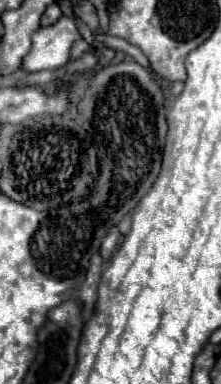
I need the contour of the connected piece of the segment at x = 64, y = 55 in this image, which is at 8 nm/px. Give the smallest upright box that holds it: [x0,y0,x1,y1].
[22,16,80,72]

